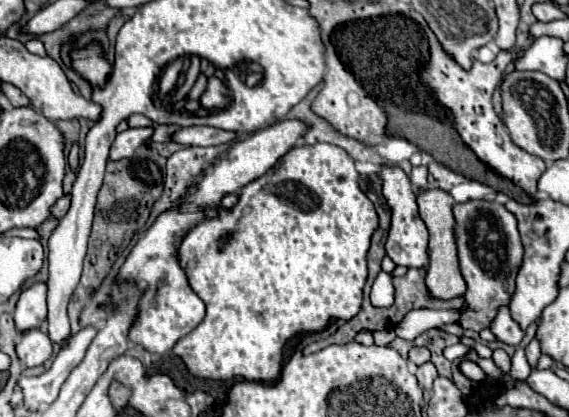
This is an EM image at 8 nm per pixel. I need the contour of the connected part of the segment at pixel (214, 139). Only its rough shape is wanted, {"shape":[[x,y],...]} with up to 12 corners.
{"shape":[[184,127],[172,141],[184,145],[220,145],[236,141],[236,131]]}

